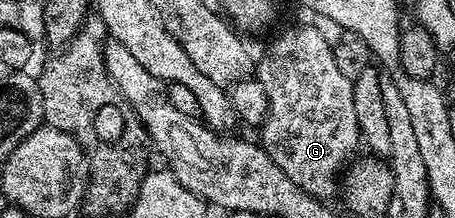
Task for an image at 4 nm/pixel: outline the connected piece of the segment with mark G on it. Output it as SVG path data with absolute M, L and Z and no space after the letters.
M307 22L307 24L297 24L285 29L269 46L265 54L260 56L255 68L256 79L259 80L267 93L268 98L268 117L265 119L260 129L259 137L262 147L268 154L272 161L275 162L287 178L295 182L300 189L303 189L309 196L314 196L320 200L329 200L336 188L339 188L339 179L341 173L344 171L346 164L354 157L355 148L360 145L360 132L358 130L358 119L355 115L355 102L354 102L354 90L353 81L344 77L340 73L339 66L336 65L333 47L327 44L326 40L323 39L320 32L314 26L314 24Z

